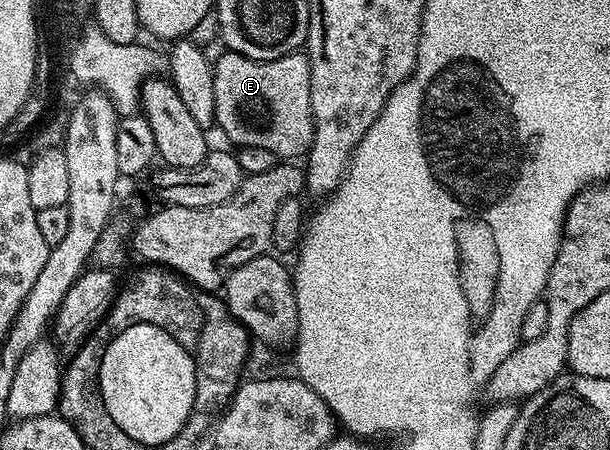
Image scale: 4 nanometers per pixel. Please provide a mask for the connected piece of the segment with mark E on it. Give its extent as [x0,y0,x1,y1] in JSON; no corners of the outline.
[213,51,313,159]

